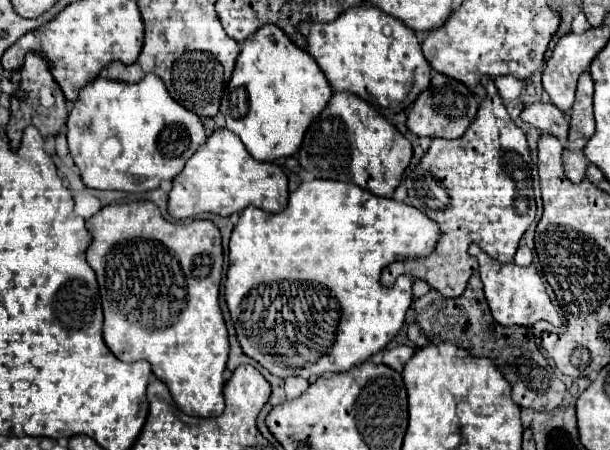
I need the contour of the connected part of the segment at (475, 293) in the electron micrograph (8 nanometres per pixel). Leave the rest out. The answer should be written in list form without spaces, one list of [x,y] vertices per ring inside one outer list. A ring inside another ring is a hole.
[[[478,273],[470,277],[468,287],[460,297],[450,299],[438,293],[436,289],[430,289],[424,297],[414,301],[414,309],[418,315],[418,325],[424,329],[430,343],[438,345],[450,341],[456,347],[466,349],[472,357],[488,357],[510,381],[512,399],[520,407],[530,407],[534,411],[552,411],[564,399],[566,385],[556,377],[554,369],[548,365],[548,359],[536,347],[532,329],[518,325],[512,327],[496,325],[484,299],[482,281]]]

